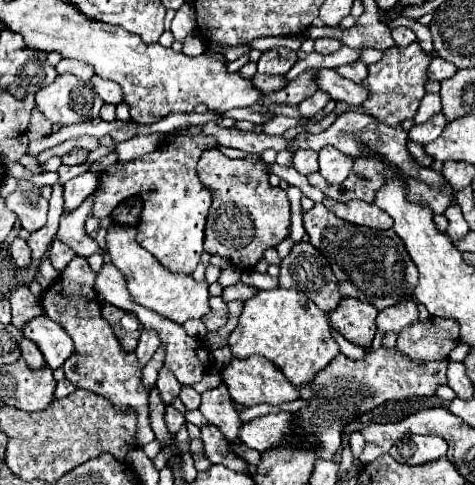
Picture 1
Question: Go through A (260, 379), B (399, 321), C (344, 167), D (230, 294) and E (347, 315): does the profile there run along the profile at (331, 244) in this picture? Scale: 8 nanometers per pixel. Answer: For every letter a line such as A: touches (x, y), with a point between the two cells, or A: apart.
A: apart
B: touches (395, 304)
C: apart
D: apart
E: touches (363, 301)

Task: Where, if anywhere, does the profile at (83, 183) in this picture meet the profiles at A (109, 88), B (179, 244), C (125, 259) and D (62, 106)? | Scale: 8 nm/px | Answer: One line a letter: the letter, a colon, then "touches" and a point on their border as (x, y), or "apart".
A: apart
B: touches (98, 183)
C: apart
D: apart

